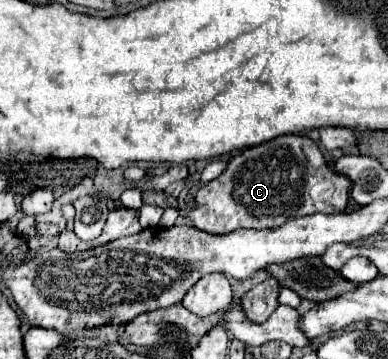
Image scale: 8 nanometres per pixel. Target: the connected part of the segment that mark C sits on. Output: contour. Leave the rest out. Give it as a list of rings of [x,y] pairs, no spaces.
[[[279,136],[273,138],[261,146],[247,148],[233,156],[225,168],[225,172],[205,184],[197,196],[195,196],[195,210],[189,212],[189,218],[195,228],[207,232],[207,234],[229,234],[239,228],[279,228],[281,222],[307,216],[313,212],[323,214],[335,214],[343,212],[349,202],[351,192],[351,180],[343,174],[333,172],[327,164],[323,154],[319,152],[317,144],[305,136]]]

